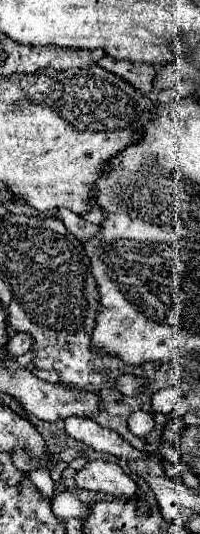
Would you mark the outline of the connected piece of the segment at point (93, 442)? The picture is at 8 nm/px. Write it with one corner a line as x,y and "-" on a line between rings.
68,417
66,433
96,451
106,451
106,453
116,455
124,461
144,459
144,455
146,455
142,451
136,451
128,441
120,439
120,435
116,435
114,431
100,427
98,423
94,423
92,419
86,419
86,417

